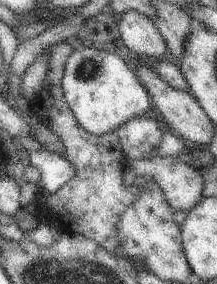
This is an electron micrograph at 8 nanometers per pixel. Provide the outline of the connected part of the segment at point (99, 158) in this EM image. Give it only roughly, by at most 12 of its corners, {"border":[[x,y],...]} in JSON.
{"border":[[51,46],[32,115],[74,174],[30,199],[35,218],[119,255],[124,185],[118,134],[84,130],[60,84],[74,49]]}

